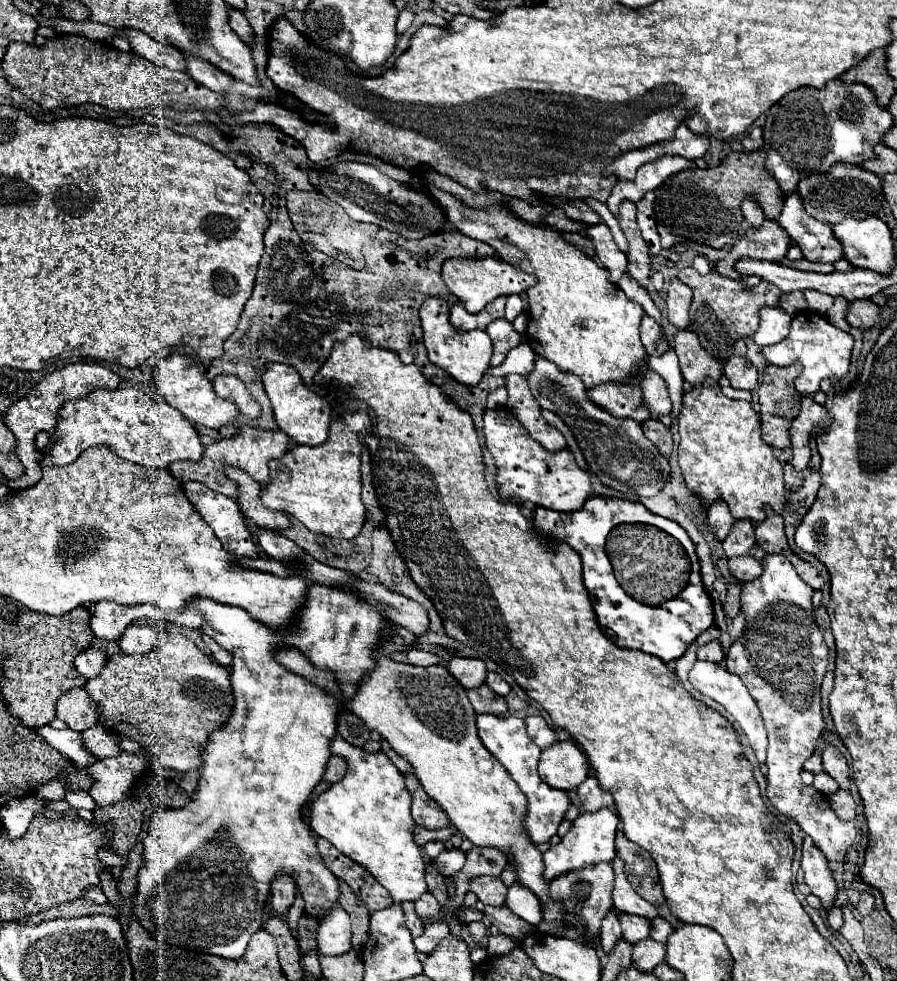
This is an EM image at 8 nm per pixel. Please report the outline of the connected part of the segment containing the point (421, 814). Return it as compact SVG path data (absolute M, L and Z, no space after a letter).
M406 775L406 785L412 795L412 817L420 827L442 829L450 825L444 809L440 809L440 805L436 805L436 801L432 801L428 793L424 793L420 781L414 775Z

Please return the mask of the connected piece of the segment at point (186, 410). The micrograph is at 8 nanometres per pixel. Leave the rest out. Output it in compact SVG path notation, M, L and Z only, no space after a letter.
M172 353L166 358L160 358L154 366L152 379L156 393L160 397L164 397L174 409L178 409L186 419L190 419L196 425L204 425L210 429L222 429L222 427L230 425L232 421L236 421L236 417L238 417L236 405L216 397L216 393L212 389L212 381L208 381L200 373L196 363L186 355Z

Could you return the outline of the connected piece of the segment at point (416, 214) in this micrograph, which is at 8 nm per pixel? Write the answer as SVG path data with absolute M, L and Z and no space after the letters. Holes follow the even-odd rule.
M346 161L346 163L342 163L340 171L310 173L310 181L314 183L314 187L320 193L324 193L328 199L336 201L338 205L342 205L344 211L354 221L374 223L378 227L396 231L408 239L422 239L422 237L430 235L430 231L432 233L440 231L440 227L444 225L442 211L434 205L434 201L428 195L414 191L408 185L402 185L402 183L382 175L372 165L364 165L358 161ZM408 205L412 205L414 209ZM400 207L404 207L404 209L400 209Z

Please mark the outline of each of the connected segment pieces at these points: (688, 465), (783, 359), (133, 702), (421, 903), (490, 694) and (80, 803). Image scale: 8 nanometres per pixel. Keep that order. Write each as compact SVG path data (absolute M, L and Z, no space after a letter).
M706 379L700 387L694 387L684 395L684 409L678 417L680 445L678 445L678 463L684 475L688 489L700 493L708 503L714 499L724 499L728 503L734 519L750 519L760 523L766 513L764 505L770 505L776 513L784 507L784 473L778 463L774 449L768 447L760 437L760 417L748 401L734 401L724 397L714 379Z
M806 311L802 315L796 315L792 319L792 327L790 333L784 341L776 343L776 345L768 345L760 351L760 355L766 359L766 363L776 365L776 367L788 367L792 363L800 363L802 375L794 381L796 391L800 395L816 395L820 391L820 381L822 379L842 379L848 373L850 367L850 353L854 347L854 339L850 333L830 325L822 315Z
M156 625L160 643L146 655L108 657L106 667L84 689L100 703L106 727L126 735L150 751L164 767L178 775L200 769L202 747L214 729L232 717L234 697L230 673L212 657L204 655L186 635L166 625Z
M424 893L424 897L420 897L416 901L416 915L422 919L422 921L432 921L438 917L438 911L440 911L440 903L434 899L432 893Z
M480 685L472 691L468 691L468 699L474 707L474 711L480 715L480 713L492 713L492 715L506 715L508 707L506 707L506 701L504 697L496 695L488 685Z
M72 791L72 793L66 793L66 797L64 797L72 807L84 807L84 809L94 809L96 807L96 803L94 803L94 799L90 797L90 793L88 791Z

